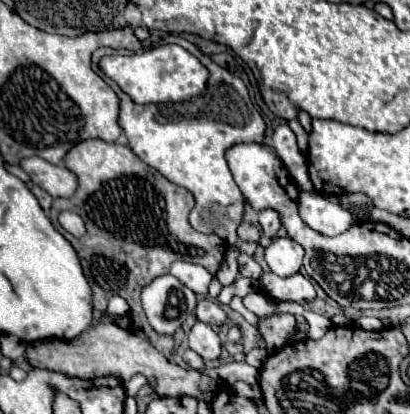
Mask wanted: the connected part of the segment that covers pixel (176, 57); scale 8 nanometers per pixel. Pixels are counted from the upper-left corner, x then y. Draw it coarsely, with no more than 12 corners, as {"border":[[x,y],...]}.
{"border":[[179,45],[111,55],[99,69],[135,103],[185,103],[209,69]]}

